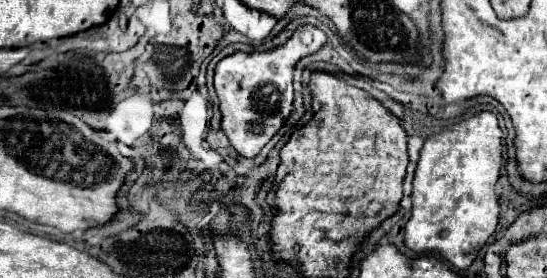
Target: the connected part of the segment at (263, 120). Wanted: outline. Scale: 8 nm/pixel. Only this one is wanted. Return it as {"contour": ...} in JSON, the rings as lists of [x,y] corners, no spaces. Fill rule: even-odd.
{"contour":[[[307,25],[299,27],[285,45],[273,51],[237,51],[219,61],[215,69],[215,91],[219,95],[219,109],[223,115],[221,131],[239,155],[247,159],[257,157],[271,137],[285,125],[293,109],[293,69],[303,57],[317,53],[325,43],[325,33],[313,25]]]}

